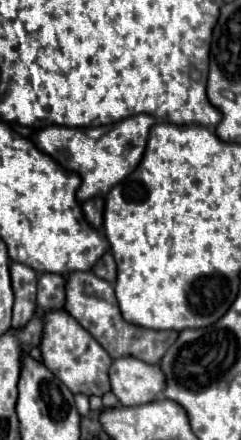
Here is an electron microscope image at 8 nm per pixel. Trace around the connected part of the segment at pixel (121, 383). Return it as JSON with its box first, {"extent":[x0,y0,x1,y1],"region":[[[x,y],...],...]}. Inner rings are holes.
{"extent":[109,357,165,405],"region":[[[135,357],[113,359],[109,367],[111,391],[121,405],[143,405],[161,397],[165,377],[159,365],[149,365]]]}

